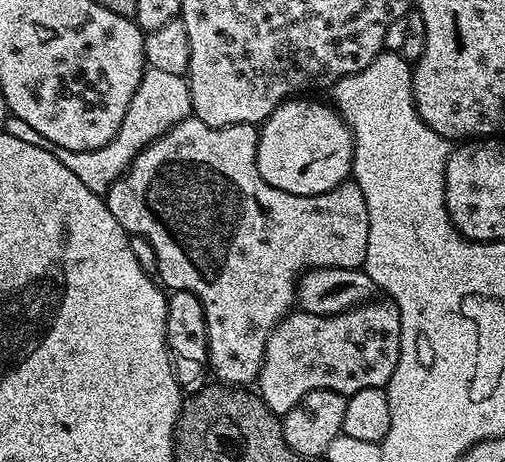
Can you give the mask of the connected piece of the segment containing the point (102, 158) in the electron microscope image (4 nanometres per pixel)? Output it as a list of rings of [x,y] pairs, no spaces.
[[[146,69],[139,88],[135,88],[135,96],[131,96],[131,104],[127,104],[127,116],[123,116],[119,132],[115,132],[115,136],[111,136],[111,140],[107,140],[103,148],[71,152],[67,148],[54,146],[53,155],[55,160],[59,160],[59,164],[64,164],[73,175],[79,176],[79,180],[83,180],[83,184],[91,188],[91,192],[104,196],[109,193],[111,184],[115,184],[115,180],[129,169],[140,150],[163,136],[175,124],[190,117],[192,112],[189,83],[182,75]]]

